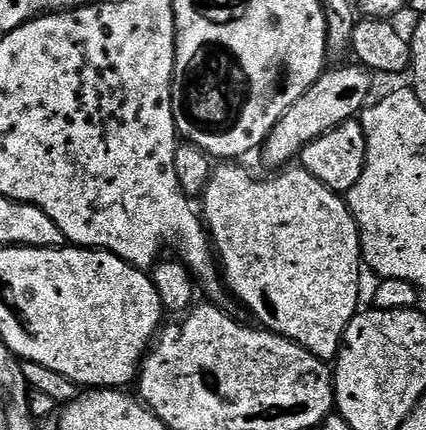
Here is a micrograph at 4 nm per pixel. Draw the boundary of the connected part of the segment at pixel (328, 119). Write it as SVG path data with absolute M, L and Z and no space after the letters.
M356 67L357 69L331 69L328 68L326 71L324 71L320 77L317 79L315 83L313 83L309 88L305 91L304 94L300 95L299 98L296 99L295 102L289 104L282 110L282 116L279 118L279 120L276 122L276 124L272 127L271 132L267 134L262 146L261 146L261 154L263 153L263 161L267 165L283 165L286 166L288 163L286 161L291 161L300 156L302 154L303 149L306 145L311 144L313 141L318 141L320 137L326 137L328 134L330 134L332 131L330 129L335 129L338 127L339 124L342 123L342 121L347 121L350 119L351 116L358 114L360 110L364 108L365 102L368 100L367 97L367 77L369 77L368 70L363 67Z

